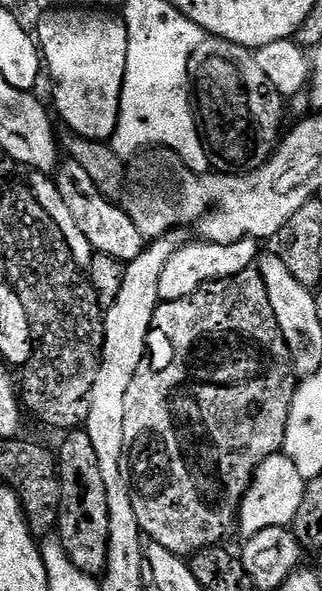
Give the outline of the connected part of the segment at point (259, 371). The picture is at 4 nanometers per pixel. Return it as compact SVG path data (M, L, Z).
M249 269L229 279L213 279L210 283L203 283L197 291L190 293L186 297L170 299L161 302L159 306L157 306L154 317L152 318L152 330L148 332L146 354L144 358L141 359L140 364L136 366L136 372L132 375L130 385L126 389L126 405L124 406L124 454L122 456L123 462L126 464L126 486L130 493L130 505L134 505L134 517L138 517L138 525L140 526L141 532L143 532L151 542L162 545L162 549L170 549L170 553L181 557L191 557L202 549L215 547L225 542L224 538L226 538L231 531L234 531L234 528L237 526L240 503L244 499L244 494L248 491L248 487L252 484L252 479L256 475L256 470L260 468L262 461L266 461L266 457L281 454L284 446L284 438L286 437L288 410L292 404L292 391L290 390L290 383L288 387L288 375L290 376L288 347L284 344L282 329L278 325L278 317L274 317L274 309L270 306L270 293L266 293L266 281L262 281L259 270Z

